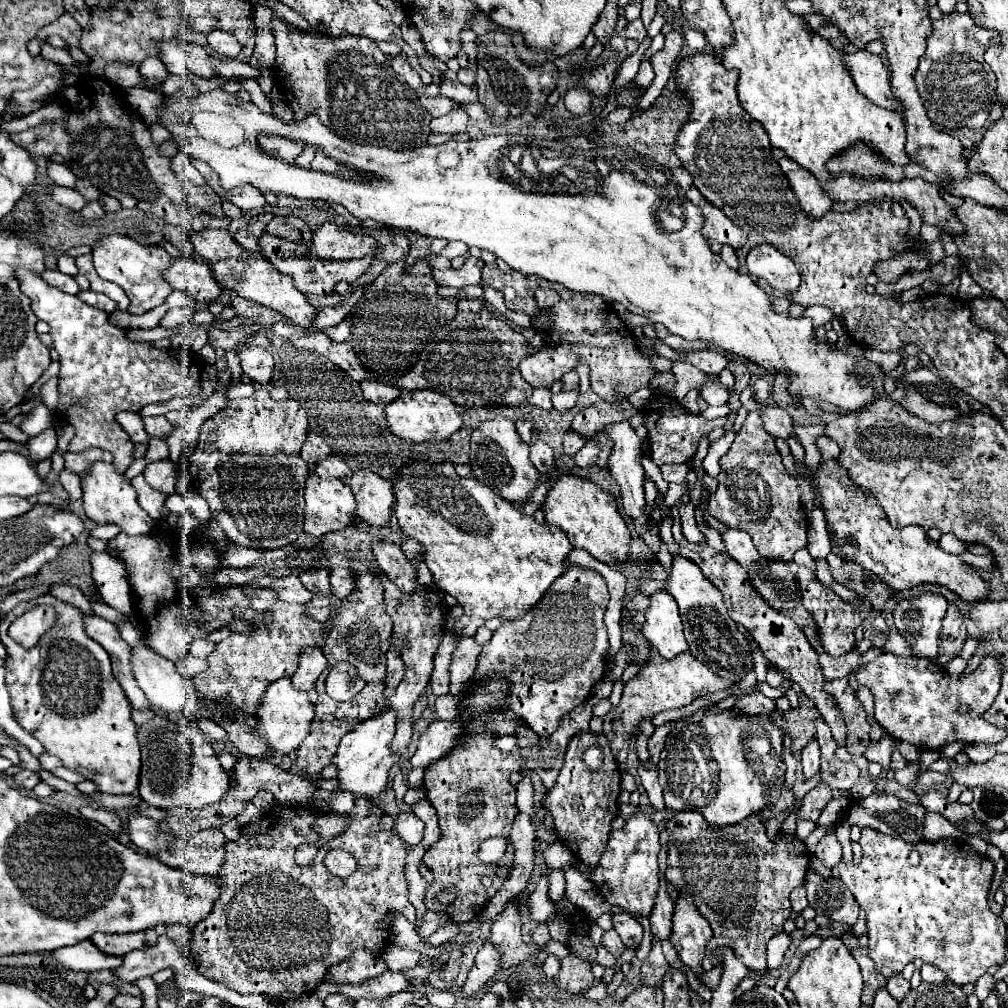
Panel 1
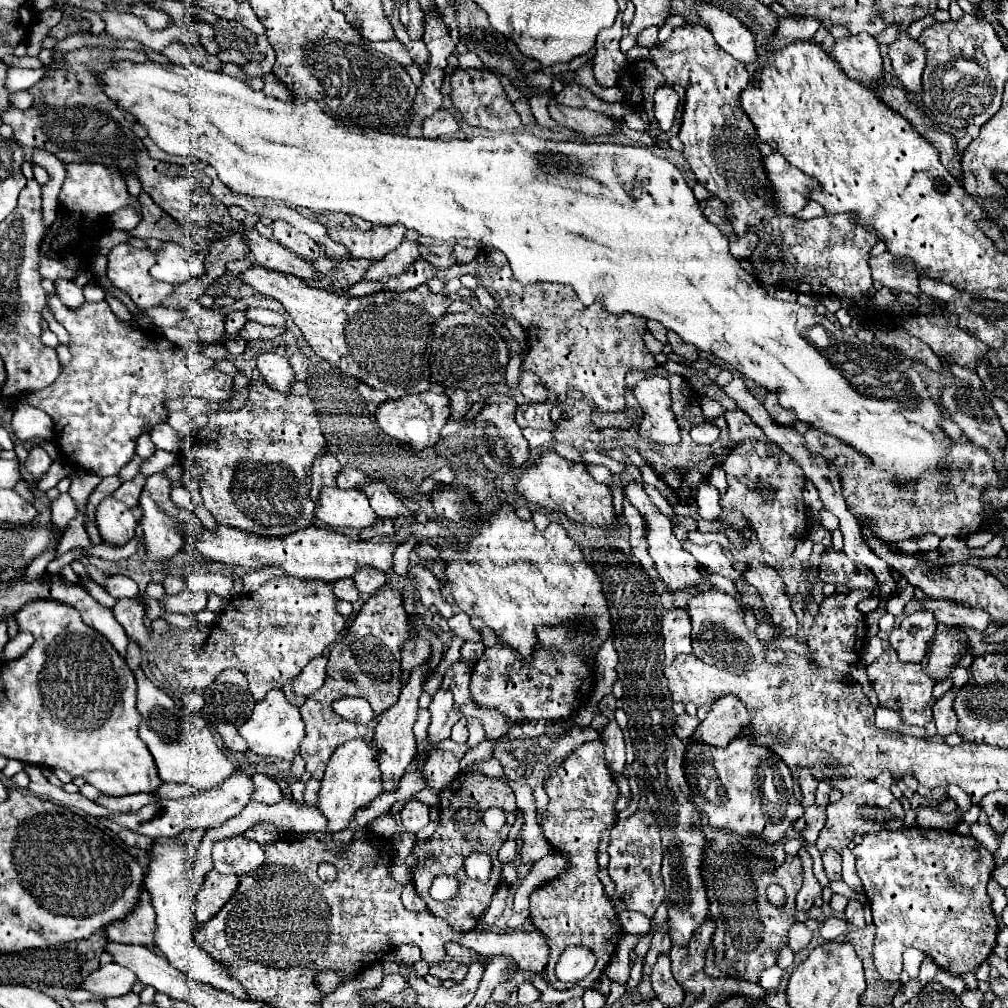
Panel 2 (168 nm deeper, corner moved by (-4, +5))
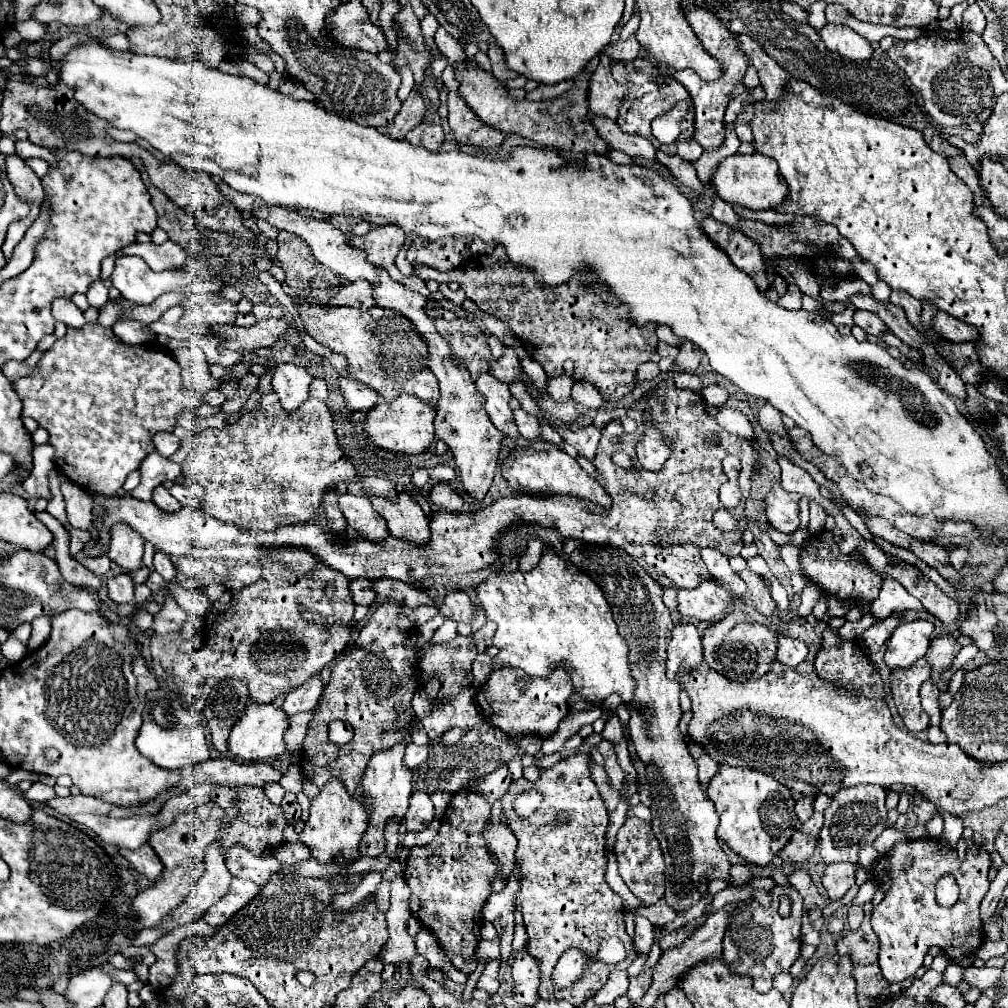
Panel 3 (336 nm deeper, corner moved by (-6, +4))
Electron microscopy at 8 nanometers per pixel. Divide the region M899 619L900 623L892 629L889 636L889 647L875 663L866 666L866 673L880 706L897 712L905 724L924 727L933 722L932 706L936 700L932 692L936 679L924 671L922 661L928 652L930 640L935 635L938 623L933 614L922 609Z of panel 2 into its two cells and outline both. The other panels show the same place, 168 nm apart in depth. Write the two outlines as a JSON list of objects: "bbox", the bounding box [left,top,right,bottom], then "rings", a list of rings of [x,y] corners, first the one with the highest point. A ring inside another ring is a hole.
[{"bbox":[889,609,937,663],"rings":[[[922,609],[899,619],[900,623],[889,636],[889,647],[895,650],[901,662],[922,663],[935,635],[937,621],[933,614]]]},{"bbox":[866,647,936,727],"rings":[[[888,647],[875,663],[866,666],[866,670],[880,706],[897,712],[905,724],[924,727],[933,722],[932,706],[936,700],[932,692],[936,679],[924,671],[922,663],[901,662],[895,650]]]}]

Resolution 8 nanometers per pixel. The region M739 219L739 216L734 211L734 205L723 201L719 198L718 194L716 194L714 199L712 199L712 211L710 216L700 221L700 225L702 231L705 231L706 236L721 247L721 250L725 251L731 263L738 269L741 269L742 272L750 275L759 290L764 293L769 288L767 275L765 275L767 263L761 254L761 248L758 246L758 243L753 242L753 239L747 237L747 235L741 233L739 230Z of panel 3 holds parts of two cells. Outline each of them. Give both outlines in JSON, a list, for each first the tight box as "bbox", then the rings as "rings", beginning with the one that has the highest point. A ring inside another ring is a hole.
[{"bbox":[710,194,739,230],"rings":[[[718,194],[712,199],[712,211],[710,216],[717,219],[717,221],[722,221],[725,225],[729,225],[733,229],[739,230],[739,216],[734,211],[734,205],[730,205],[719,198]]]},{"bbox":[700,216,769,293],"rings":[[[712,216],[705,217],[700,221],[700,225],[706,236],[725,251],[731,263],[752,277],[759,290],[764,293],[769,288],[765,275],[767,263],[757,242]]]}]

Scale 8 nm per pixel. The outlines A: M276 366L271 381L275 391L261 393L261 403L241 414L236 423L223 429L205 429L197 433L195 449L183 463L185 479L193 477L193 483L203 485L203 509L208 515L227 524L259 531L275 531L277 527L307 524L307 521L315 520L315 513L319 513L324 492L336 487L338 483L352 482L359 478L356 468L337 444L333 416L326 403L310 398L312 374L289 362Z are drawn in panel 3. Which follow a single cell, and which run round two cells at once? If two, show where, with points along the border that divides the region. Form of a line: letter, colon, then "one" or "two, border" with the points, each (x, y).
A: two, border (275, 391), (279, 403), (287, 410), (296, 409), (309, 398)

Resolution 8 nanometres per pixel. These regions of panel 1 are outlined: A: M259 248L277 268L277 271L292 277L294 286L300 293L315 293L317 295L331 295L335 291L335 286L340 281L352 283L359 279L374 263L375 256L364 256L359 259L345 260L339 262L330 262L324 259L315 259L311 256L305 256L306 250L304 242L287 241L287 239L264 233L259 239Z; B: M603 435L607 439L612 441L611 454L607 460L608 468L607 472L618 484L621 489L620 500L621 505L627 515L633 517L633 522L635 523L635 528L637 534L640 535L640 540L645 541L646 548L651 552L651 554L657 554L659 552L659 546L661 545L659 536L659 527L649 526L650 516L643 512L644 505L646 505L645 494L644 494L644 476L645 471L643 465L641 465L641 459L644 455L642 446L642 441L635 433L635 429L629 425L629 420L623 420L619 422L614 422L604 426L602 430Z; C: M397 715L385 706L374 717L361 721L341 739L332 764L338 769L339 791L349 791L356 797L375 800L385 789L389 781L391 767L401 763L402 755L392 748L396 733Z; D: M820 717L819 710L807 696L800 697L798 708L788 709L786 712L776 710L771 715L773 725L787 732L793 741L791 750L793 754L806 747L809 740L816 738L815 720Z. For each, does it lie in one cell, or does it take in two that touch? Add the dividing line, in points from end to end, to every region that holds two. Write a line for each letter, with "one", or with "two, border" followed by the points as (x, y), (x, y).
A: one
B: one
C: one
D: one

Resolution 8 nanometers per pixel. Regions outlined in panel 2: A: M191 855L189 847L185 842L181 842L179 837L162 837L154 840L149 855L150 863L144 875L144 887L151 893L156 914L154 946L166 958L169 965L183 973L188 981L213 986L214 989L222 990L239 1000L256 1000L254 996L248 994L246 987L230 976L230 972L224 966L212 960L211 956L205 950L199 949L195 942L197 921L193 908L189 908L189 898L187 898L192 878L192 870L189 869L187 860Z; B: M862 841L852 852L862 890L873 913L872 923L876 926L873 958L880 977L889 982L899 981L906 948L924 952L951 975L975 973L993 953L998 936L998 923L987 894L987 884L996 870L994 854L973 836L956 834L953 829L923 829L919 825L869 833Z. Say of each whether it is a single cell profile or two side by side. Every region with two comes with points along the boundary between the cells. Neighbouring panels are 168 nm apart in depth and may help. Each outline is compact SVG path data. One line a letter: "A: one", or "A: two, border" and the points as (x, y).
A: one
B: one

